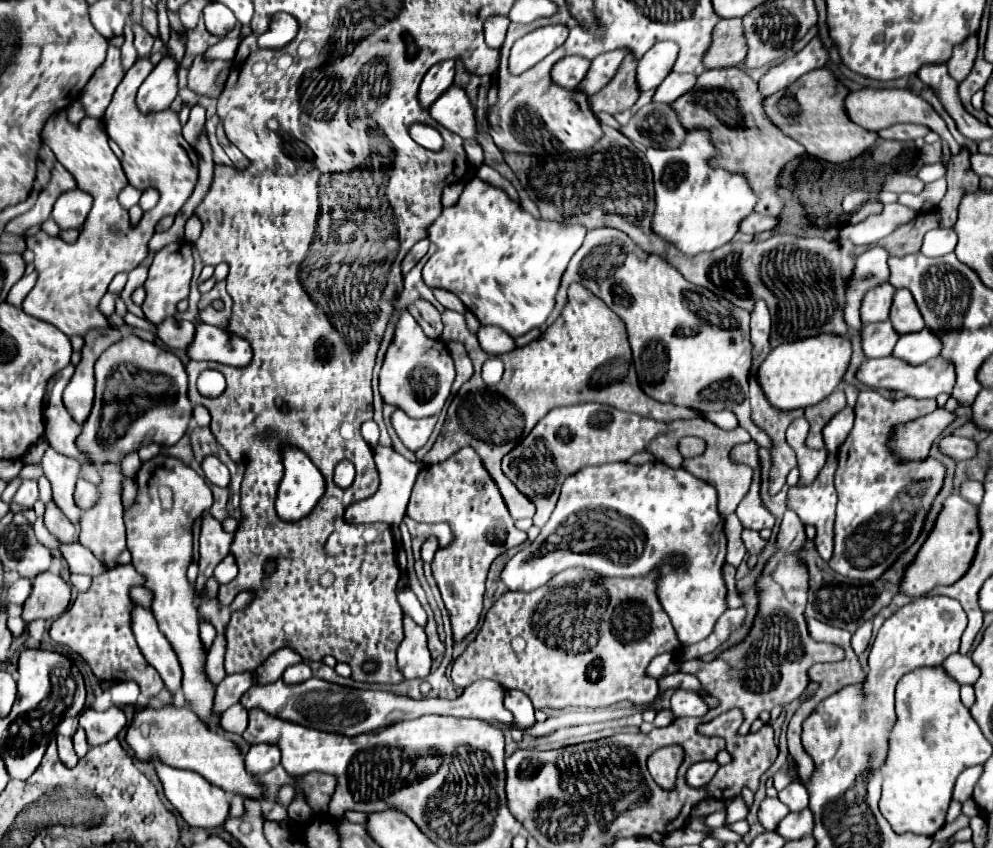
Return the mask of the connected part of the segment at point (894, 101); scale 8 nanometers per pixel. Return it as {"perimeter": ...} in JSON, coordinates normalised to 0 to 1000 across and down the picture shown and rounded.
{"perimeter":[[[866,105],[866,107],[858,107],[852,117],[852,129],[854,129],[854,138],[862,147],[868,147],[870,152],[876,152],[876,154],[886,154],[886,152],[902,147],[902,145],[933,147],[935,152],[943,154],[947,159],[947,164],[951,164],[956,170],[959,182],[963,183],[967,179],[968,173],[957,159],[951,140],[941,131],[941,126],[935,119],[931,119],[926,112],[918,110],[916,105]]]}

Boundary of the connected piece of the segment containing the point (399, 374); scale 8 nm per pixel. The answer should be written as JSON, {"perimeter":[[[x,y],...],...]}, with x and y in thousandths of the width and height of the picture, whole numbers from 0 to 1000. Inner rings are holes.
{"perimeter":[[[405,367],[397,400],[387,419],[383,435],[383,463],[387,475],[405,482],[415,494],[441,489],[453,468],[457,445],[459,435],[451,408],[444,401],[425,395],[425,386],[417,379],[416,373],[411,367]]]}

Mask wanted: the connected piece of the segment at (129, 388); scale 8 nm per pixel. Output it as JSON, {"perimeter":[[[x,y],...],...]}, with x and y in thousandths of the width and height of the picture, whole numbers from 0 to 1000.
{"perimeter":[[[131,393],[97,426],[97,471],[81,513],[81,529],[93,544],[121,544],[123,537],[149,522],[159,522],[165,529],[179,522],[189,508],[193,482],[183,426],[173,414]]]}

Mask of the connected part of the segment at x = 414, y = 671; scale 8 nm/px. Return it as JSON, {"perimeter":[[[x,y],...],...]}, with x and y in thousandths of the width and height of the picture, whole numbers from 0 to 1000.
{"perimeter":[[[407,725],[406,742],[407,754],[401,763],[401,787],[409,801],[429,801],[435,787],[429,746],[413,725]]]}

